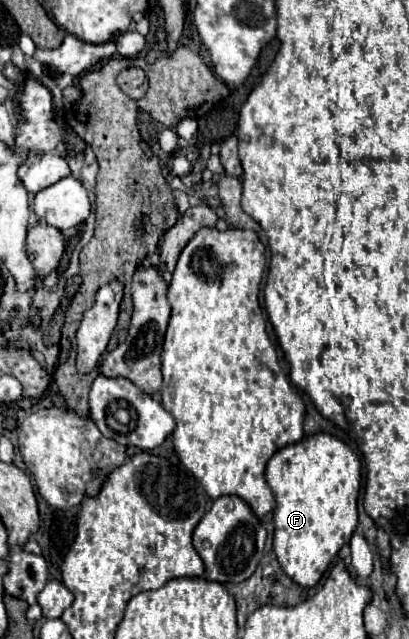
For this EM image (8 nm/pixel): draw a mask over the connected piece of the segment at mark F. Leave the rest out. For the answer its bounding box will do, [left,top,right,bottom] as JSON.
[265,433,361,587]

